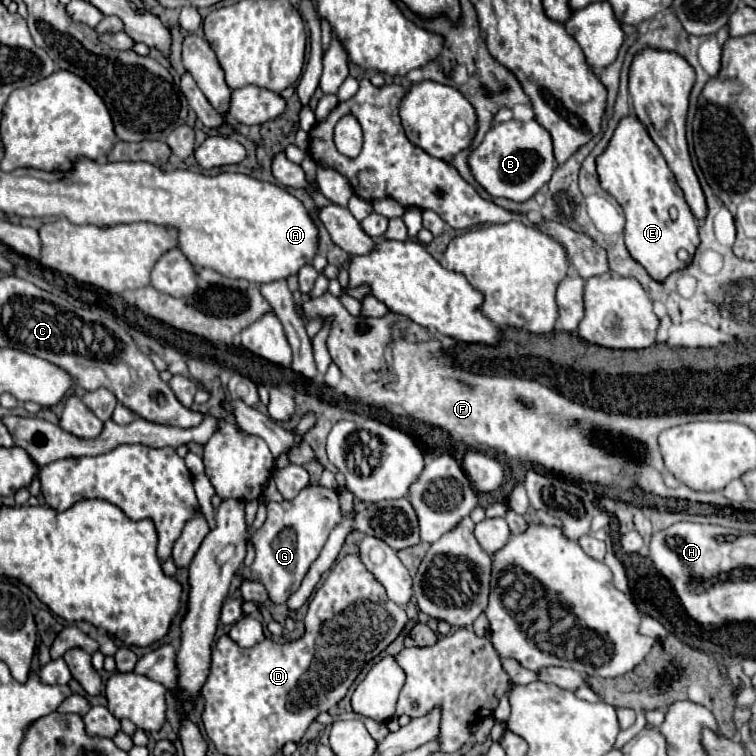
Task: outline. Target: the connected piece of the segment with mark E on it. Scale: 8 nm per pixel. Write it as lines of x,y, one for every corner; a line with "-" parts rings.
633,114
623,116
595,164
601,188
607,190
625,210
625,246
629,254
655,280
665,280
671,272
685,268
689,262
681,262
677,252
687,250
693,258
695,248
699,246
699,224
643,122

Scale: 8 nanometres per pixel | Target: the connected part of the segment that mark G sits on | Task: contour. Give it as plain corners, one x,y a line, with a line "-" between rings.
319,484
303,488
293,500
267,502
267,520
251,536
255,560
249,568
243,568
239,576
261,582
275,604
285,604
287,598
301,586
309,566
319,556
331,530
341,524
341,520
343,510
337,490
329,490

